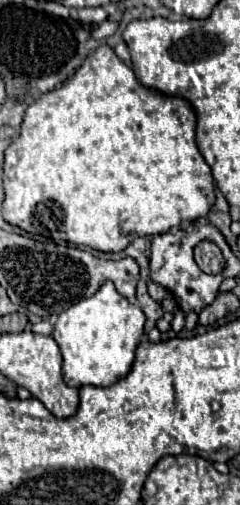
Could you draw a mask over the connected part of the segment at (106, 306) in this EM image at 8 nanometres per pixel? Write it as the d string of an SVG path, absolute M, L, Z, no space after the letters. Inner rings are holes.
M106 281L92 297L82 299L70 309L58 315L54 325L54 341L58 343L64 363L62 373L68 387L108 387L118 379L126 377L132 363L134 351L142 341L144 333L144 313L140 307L132 305L122 297L112 281Z

